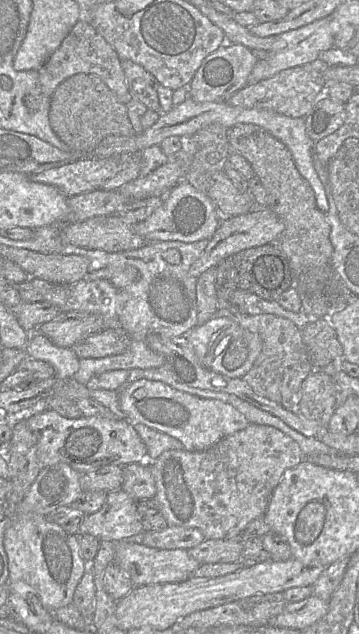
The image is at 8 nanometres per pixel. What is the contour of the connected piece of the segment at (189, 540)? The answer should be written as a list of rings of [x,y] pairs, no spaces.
[[[168,526],[163,530],[143,532],[141,544],[157,549],[173,550],[190,549],[203,541],[205,536],[199,529]]]

